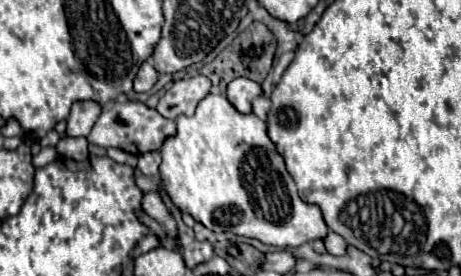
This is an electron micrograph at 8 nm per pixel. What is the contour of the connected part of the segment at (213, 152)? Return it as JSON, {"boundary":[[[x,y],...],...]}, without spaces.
{"boundary":[[[208,94],[198,106],[196,106],[196,112],[192,116],[178,116],[176,118],[176,126],[178,126],[178,132],[174,138],[168,138],[162,146],[162,164],[160,164],[160,176],[162,176],[162,182],[164,182],[164,188],[170,196],[170,200],[174,202],[176,208],[180,208],[182,212],[188,212],[196,222],[202,222],[208,230],[220,234],[220,232],[232,232],[232,234],[238,234],[238,236],[246,236],[246,238],[256,238],[260,240],[262,244],[268,244],[268,246],[276,246],[276,248],[294,248],[294,246],[300,246],[304,242],[312,242],[316,238],[324,238],[326,232],[328,232],[328,226],[322,218],[322,212],[316,204],[308,204],[304,200],[300,200],[298,192],[296,192],[296,184],[292,180],[292,176],[288,174],[286,166],[284,166],[284,160],[282,156],[278,154],[274,142],[268,138],[266,134],[266,122],[260,120],[258,116],[254,114],[240,114],[236,108],[232,108],[232,104],[228,102],[228,98],[224,94]]]}

